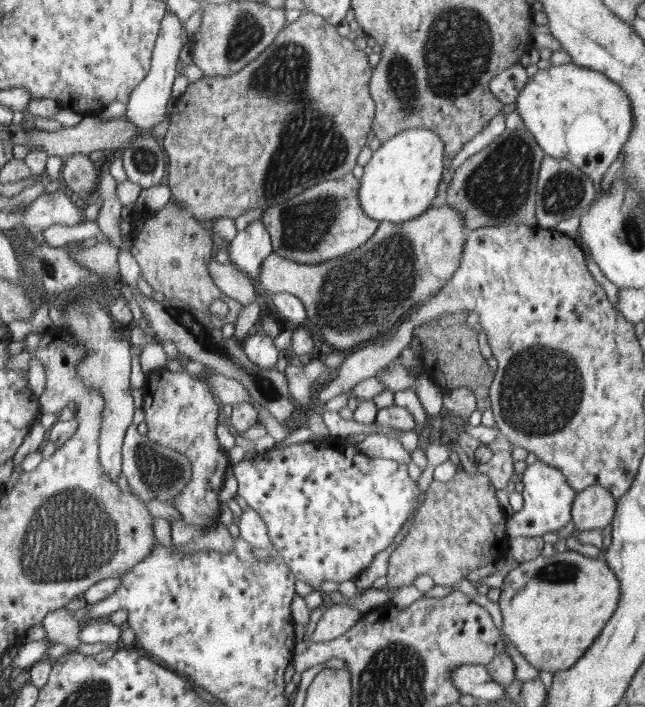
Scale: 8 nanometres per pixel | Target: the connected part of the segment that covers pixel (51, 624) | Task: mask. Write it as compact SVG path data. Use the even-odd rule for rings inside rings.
M62 607L47 614L41 622L49 640L71 646L75 645L71 651L77 650L77 645L81 643L78 640L80 622L76 620L74 611Z

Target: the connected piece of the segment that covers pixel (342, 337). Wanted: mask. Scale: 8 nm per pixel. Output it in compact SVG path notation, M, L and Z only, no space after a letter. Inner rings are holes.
M438 203L416 219L400 224L381 222L378 231L363 247L322 264L299 264L271 253L262 264L258 281L270 296L280 293L296 296L306 308L307 318L320 328L322 336L335 346L336 351L344 354L353 352L365 345L377 344L391 328L398 328L416 308L420 308L420 304L440 292L462 263L466 246L463 225L458 210Z

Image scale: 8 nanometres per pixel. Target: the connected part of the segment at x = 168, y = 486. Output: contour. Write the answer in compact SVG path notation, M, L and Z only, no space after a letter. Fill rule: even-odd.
M134 424L128 428L123 440L123 474L126 476L130 494L138 497L144 505L152 500L172 504L192 480L192 463L185 454L177 450L154 443L148 435L142 435Z

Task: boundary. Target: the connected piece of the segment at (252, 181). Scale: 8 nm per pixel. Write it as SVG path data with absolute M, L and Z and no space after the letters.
M303 12L296 22L288 24L287 28L279 32L275 42L253 60L242 71L235 75L204 75L194 83L190 83L184 93L171 102L170 125L163 142L163 149L167 154L168 177L171 198L183 203L198 221L210 222L218 218L237 219L249 210L262 208L263 211L283 203L307 188L314 187L327 180L336 180L352 172L356 164L356 156L362 150L370 126L375 120L375 100L370 98L368 82L372 76L372 68L368 64L368 56L358 52L352 40L340 36L336 32L337 26L326 24L320 18L312 18L312 13Z

